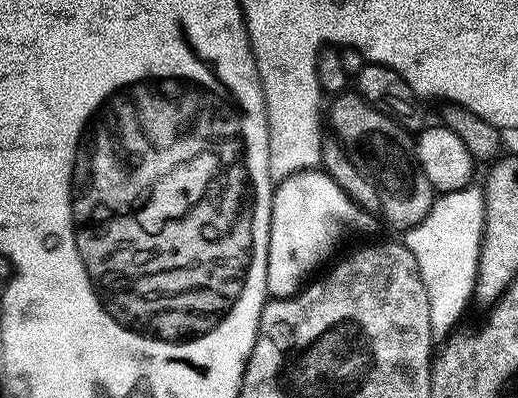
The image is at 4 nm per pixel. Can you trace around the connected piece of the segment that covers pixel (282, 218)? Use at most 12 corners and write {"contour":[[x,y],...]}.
{"contour":[[325,170],[274,193],[269,298],[293,299],[371,216]]}

